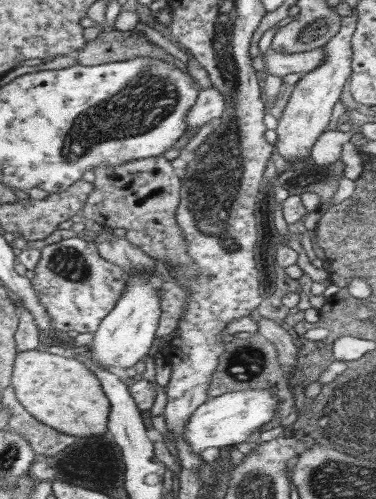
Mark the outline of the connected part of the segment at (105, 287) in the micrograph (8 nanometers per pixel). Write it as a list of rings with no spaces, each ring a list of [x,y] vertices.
[[[89,238],[63,239],[43,247],[40,253],[31,284],[39,294],[39,302],[51,316],[53,327],[59,331],[94,334],[127,286],[123,269],[104,259],[96,242]]]

